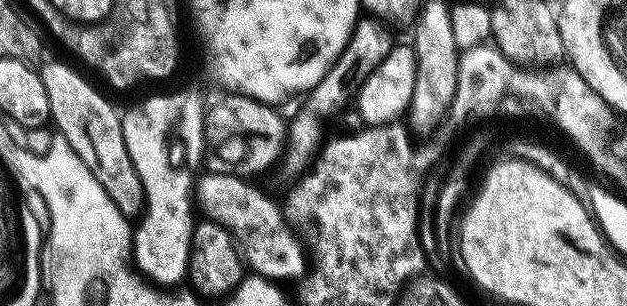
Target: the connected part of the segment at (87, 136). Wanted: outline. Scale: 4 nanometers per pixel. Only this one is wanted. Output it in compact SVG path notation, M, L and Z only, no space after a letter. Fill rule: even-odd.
M53 61L41 67L39 72L49 96L50 120L56 130L60 130L62 138L85 161L97 181L101 181L102 188L121 213L130 219L138 218L144 212L146 195L140 175L125 147L123 120L118 109L116 111L99 90L65 63Z

